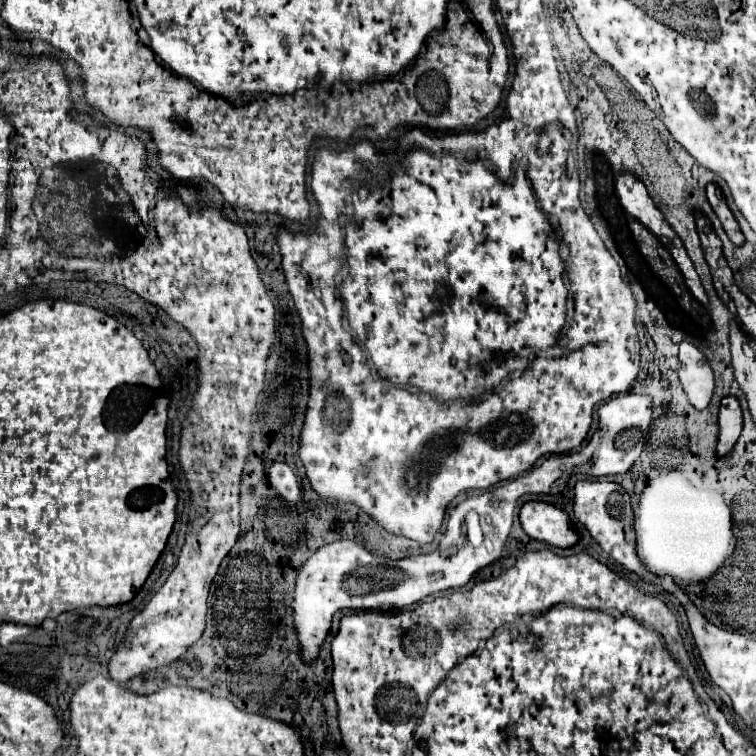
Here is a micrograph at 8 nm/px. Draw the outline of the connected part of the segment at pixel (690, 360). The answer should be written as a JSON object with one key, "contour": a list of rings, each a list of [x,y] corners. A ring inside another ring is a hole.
{"contour":[[[690,342],[680,344],[680,382],[690,404],[698,410],[704,410],[712,398],[714,390],[714,374],[704,358],[704,354]]]}

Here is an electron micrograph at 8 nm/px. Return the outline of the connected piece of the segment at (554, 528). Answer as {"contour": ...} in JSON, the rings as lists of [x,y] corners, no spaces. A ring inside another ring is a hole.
{"contour":[[[526,502],[520,510],[520,524],[530,538],[550,546],[570,548],[578,542],[578,534],[572,530],[568,514],[546,502]]]}

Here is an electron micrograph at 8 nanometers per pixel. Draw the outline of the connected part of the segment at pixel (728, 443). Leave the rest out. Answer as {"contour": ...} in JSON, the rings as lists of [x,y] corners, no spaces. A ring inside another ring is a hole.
{"contour":[[[736,396],[722,398],[720,404],[720,440],[718,440],[718,456],[724,456],[736,444],[742,432],[742,410]]]}

